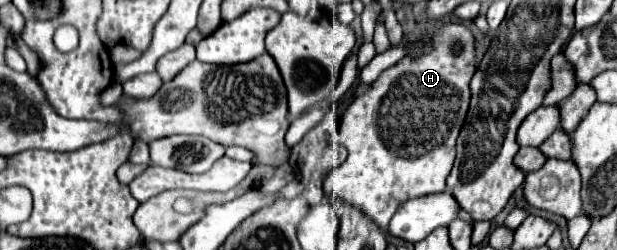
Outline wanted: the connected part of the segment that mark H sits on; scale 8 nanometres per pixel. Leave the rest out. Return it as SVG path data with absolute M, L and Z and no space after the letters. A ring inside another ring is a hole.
M445 23L439 25L435 33L429 39L423 39L421 43L429 51L417 57L407 55L393 67L385 69L363 95L357 95L349 103L349 107L341 115L339 131L331 137L333 143L345 145L349 155L343 165L335 167L325 175L325 193L331 197L343 197L347 203L365 211L365 215L369 215L369 219L379 223L379 227L383 229L391 221L391 215L397 211L397 207L407 199L441 193L447 189L445 181L455 161L455 141L469 111L469 81L477 71L475 39L471 29L461 23ZM453 41L461 41L461 45L465 47L461 55L451 53Z

